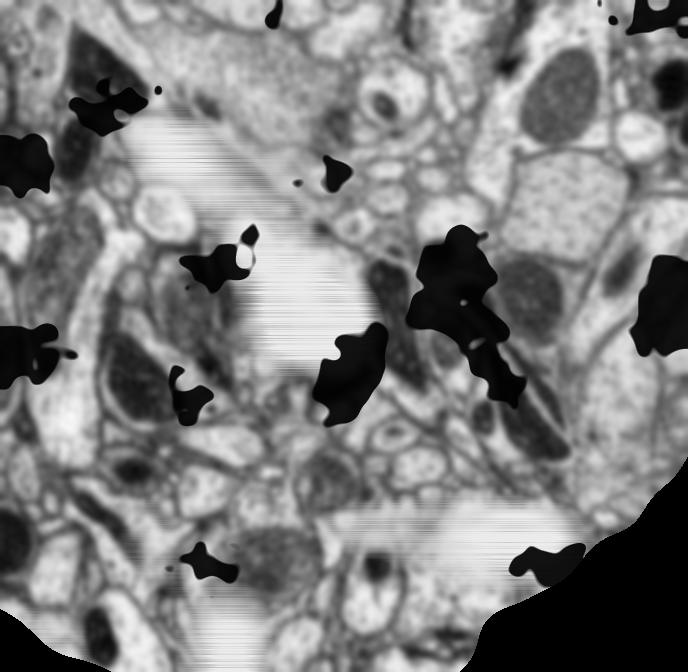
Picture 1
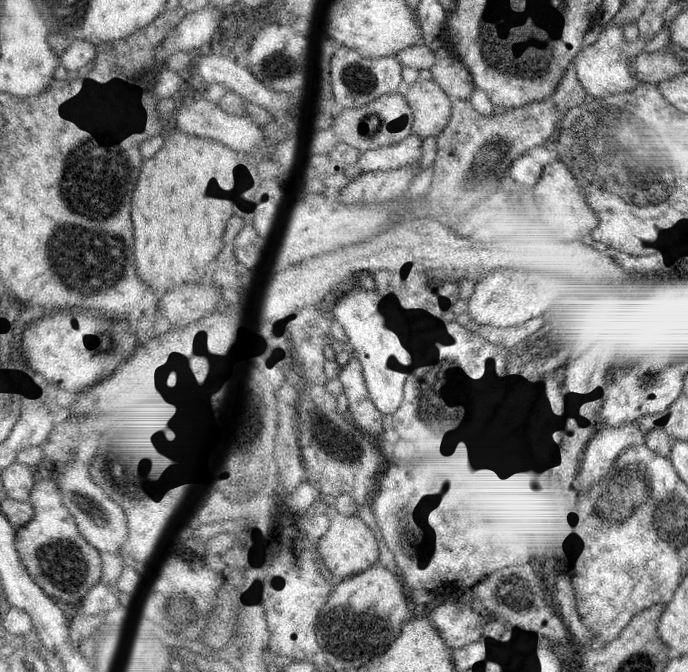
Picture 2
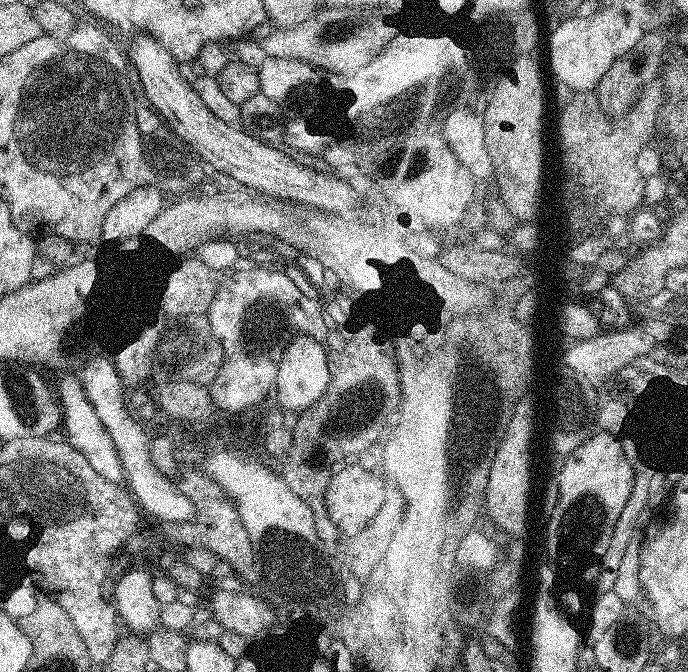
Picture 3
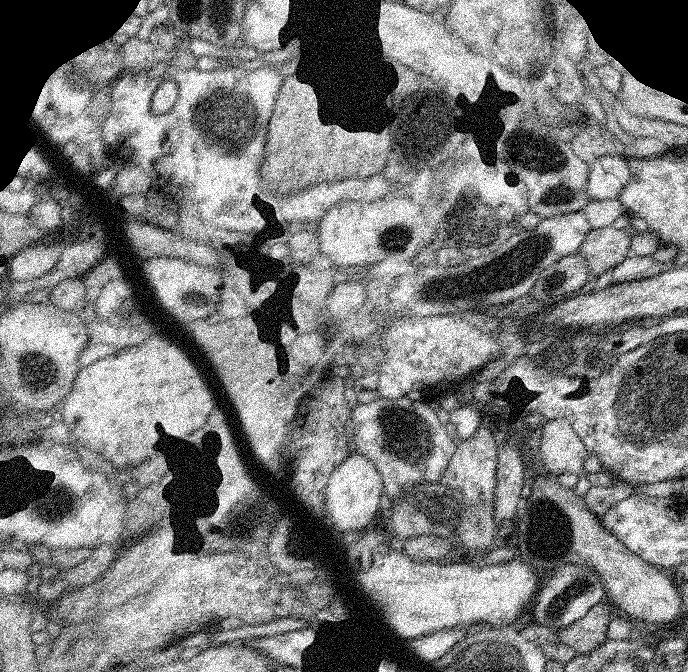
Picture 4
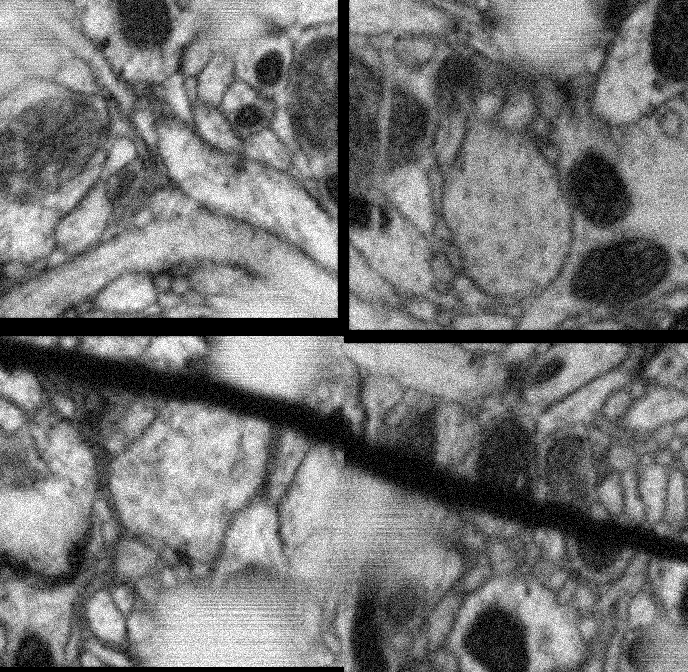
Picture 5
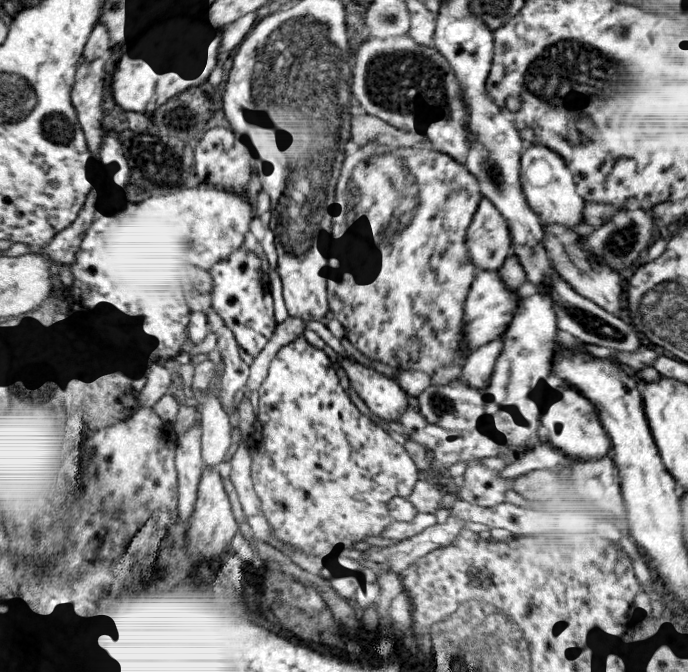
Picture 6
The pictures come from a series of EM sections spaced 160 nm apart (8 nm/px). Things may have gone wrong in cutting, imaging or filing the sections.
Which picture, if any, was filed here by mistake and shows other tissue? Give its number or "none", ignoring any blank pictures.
6

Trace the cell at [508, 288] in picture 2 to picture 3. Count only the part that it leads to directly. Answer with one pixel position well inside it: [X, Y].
[221, 254]

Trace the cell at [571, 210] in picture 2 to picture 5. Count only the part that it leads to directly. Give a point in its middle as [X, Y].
[81, 226]

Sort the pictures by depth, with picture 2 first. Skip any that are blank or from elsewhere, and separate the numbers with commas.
2, 5, 3, 4, 1

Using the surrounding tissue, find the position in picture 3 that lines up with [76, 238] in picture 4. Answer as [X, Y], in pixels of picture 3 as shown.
[632, 379]

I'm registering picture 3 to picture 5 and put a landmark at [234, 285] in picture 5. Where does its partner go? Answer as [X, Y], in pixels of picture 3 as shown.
[276, 253]

